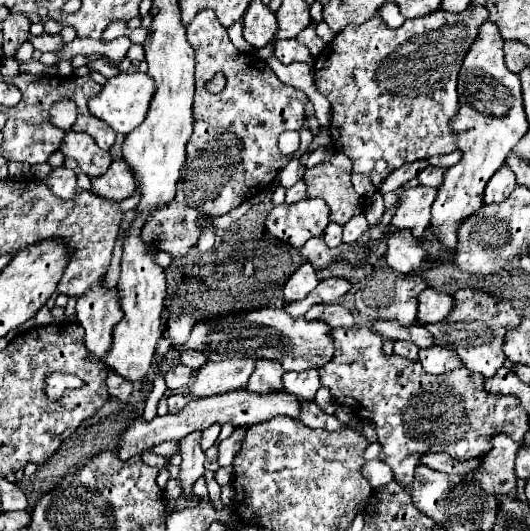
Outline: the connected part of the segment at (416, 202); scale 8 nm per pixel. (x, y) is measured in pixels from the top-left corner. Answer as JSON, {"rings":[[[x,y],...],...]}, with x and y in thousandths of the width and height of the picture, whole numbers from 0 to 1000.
{"rings":[[[779,352],[768,356],[742,412],[738,424],[753,431],[772,431],[783,446],[794,446],[798,435],[809,427],[809,405],[813,405],[813,382],[825,367],[821,352]]]}

